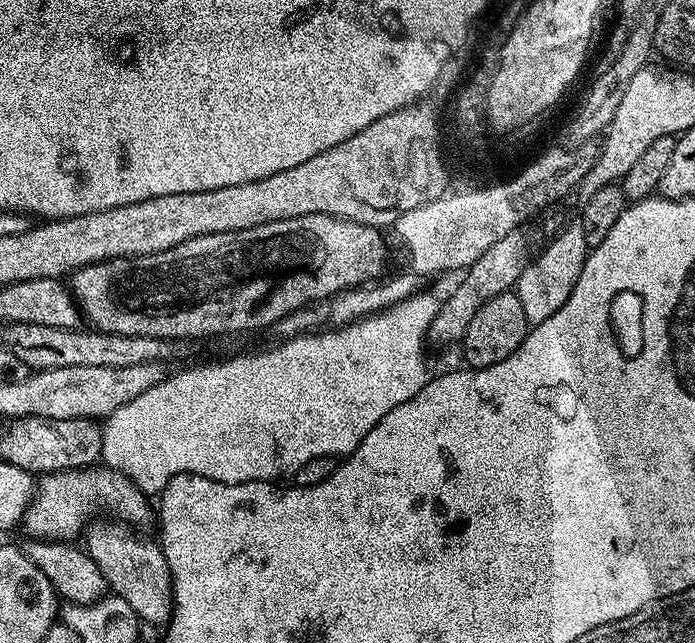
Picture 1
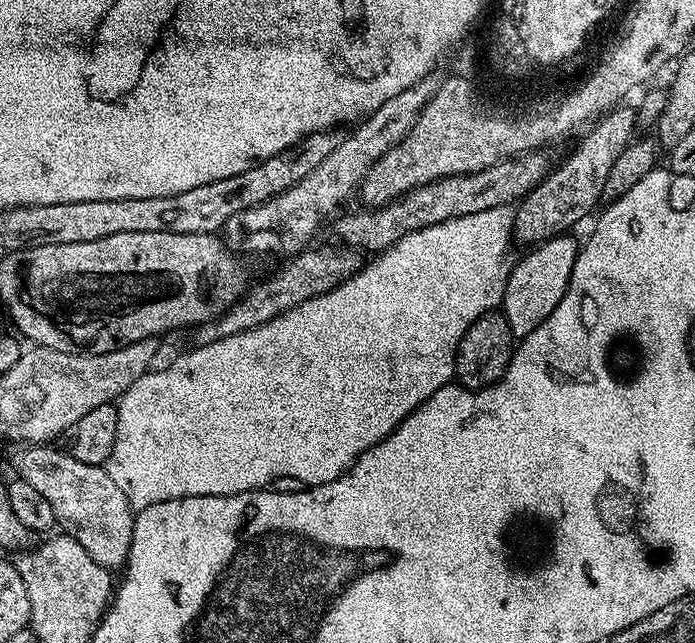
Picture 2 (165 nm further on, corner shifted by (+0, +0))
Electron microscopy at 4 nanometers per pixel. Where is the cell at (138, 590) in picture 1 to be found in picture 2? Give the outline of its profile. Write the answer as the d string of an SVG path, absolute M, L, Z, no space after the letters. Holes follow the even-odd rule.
M56 446L19 447L12 458L17 477L41 493L50 503L59 529L78 541L94 562L109 570L121 569L127 563L135 520L128 499L103 465L80 462L73 453L52 447Z

